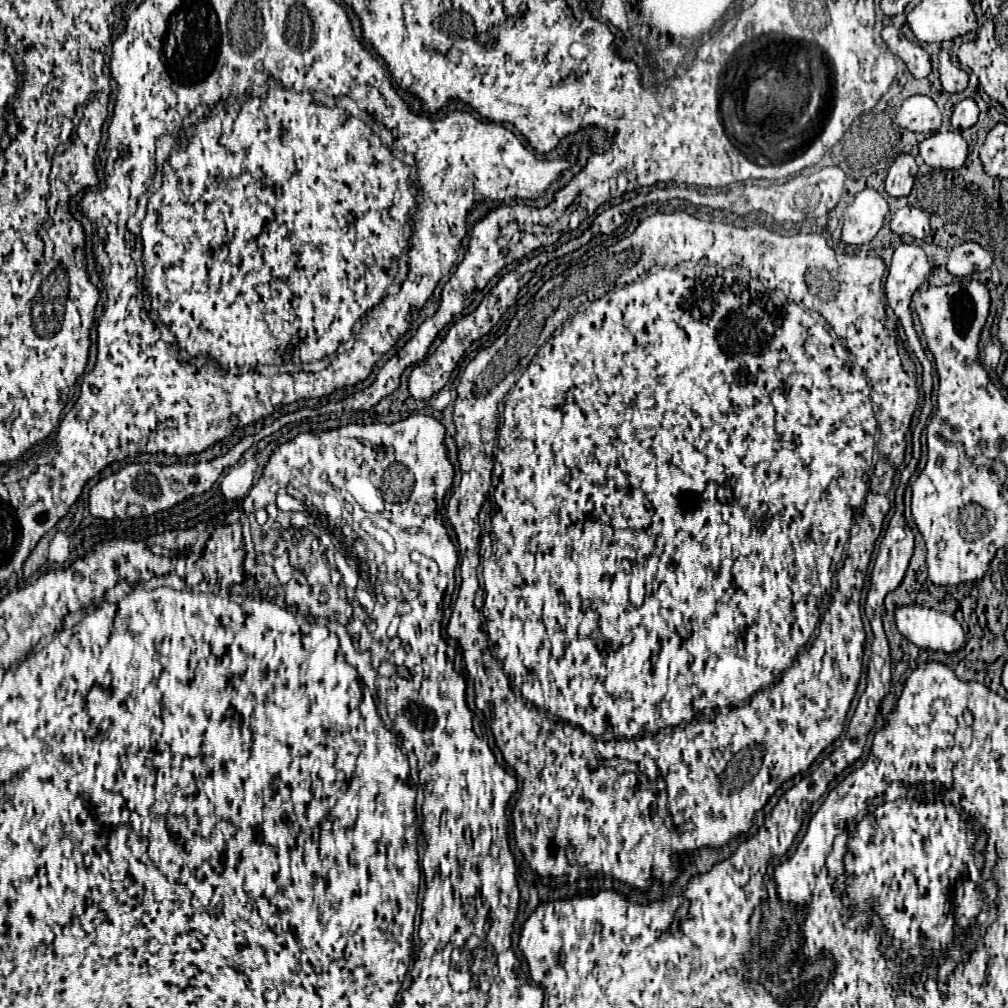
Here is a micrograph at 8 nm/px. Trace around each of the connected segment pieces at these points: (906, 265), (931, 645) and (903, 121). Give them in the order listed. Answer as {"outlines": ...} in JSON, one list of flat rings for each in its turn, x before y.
{"outlines":[[[906,243,900,245,900,247,896,247,894,257,892,257,892,263,890,263,890,273,888,273,888,279,886,279,886,297,888,297,888,305,892,307,892,311,896,313,896,317,900,319,900,323,902,323,902,327,904,327,904,331,906,331,908,345,912,347,912,351,916,353,916,357,920,359,920,363,922,363,922,367,924,367,924,381,922,381,922,387,924,387,924,407,922,407,920,423,918,423,918,427,916,427,916,431,914,431,914,459,912,459,912,463,902,471,900,485,906,485,906,483,908,483,910,475,914,473,914,469,916,469,916,465,918,465,918,461,920,461,920,441,918,441,918,439,920,439,920,429,924,427,924,421,926,421,926,417,928,417,928,413,930,413,930,409,932,409,932,403,930,403,930,393,932,393,932,365,930,365,930,361,926,359,926,353,924,353,924,349,922,349,922,345,920,345,920,339,918,339,918,335,916,335,916,331,914,331,912,313,910,313,910,299,912,299,914,291,928,279,928,275,930,275,930,263,928,263,928,257,926,257,926,253,924,253,922,247,918,247,918,245,906,245]],[[906,605,896,609,898,631,920,649,952,653,958,651,966,637,960,623,948,615,922,605]],[[912,95,898,111,898,125,916,133,934,133,942,125,942,113,926,95]]]}

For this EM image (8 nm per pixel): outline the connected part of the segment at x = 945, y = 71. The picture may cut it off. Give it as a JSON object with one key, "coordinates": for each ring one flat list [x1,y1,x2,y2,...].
{"coordinates":[[942,49,940,51,940,83,948,93,960,93,968,85,968,73,960,67,954,67,950,61,950,55]]}

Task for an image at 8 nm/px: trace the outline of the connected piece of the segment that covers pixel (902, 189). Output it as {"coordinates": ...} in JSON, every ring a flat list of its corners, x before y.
{"coordinates":[[908,153,898,155,886,175,886,193,890,197,906,197,914,185,916,171,918,171,918,165,912,155]]}

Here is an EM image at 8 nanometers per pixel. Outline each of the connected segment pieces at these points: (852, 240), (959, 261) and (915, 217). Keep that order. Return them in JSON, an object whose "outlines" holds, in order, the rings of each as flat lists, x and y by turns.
{"outlines":[[[876,189,860,191,844,213,842,241,848,245,862,245,872,241,888,213,890,208,883,194]],[[966,241,954,247,948,257,948,271,956,277,972,275,974,271,984,271,990,265,992,265,992,255,974,241]],[[906,205,906,207,898,209,892,215,890,227,892,227,894,233,898,233,898,235,912,235,916,241,924,239,930,233,928,217,920,209,916,209,912,205]]]}

